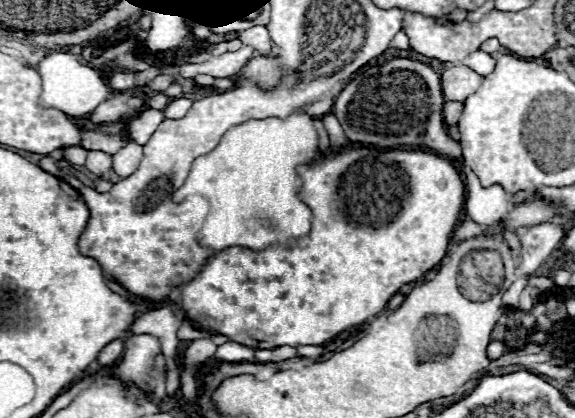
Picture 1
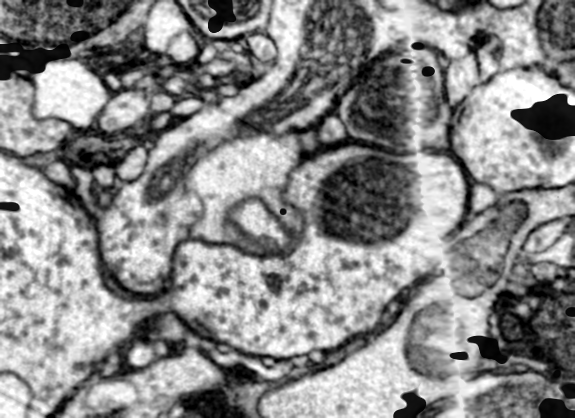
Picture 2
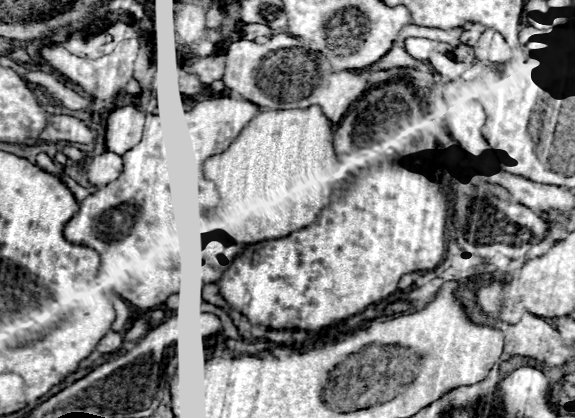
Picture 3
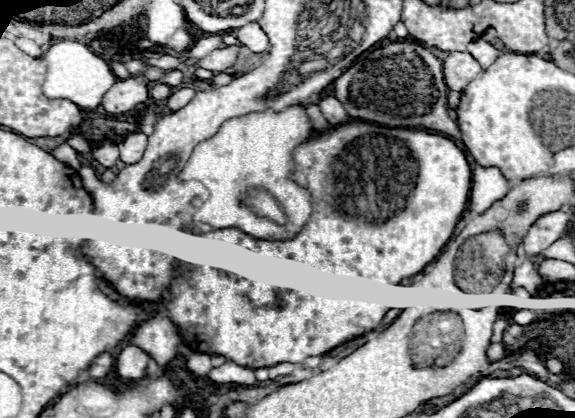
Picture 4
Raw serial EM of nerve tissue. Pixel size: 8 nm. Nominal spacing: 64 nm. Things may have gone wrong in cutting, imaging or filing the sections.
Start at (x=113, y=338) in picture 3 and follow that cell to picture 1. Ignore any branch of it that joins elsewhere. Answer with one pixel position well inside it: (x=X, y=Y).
(x=111, y=353)

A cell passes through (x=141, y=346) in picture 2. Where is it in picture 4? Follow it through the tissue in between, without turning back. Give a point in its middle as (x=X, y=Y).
(x=132, y=364)

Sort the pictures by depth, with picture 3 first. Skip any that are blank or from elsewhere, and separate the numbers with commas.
3, 1, 4, 2

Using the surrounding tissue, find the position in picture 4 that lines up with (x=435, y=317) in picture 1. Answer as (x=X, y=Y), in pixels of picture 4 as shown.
(x=434, y=322)

